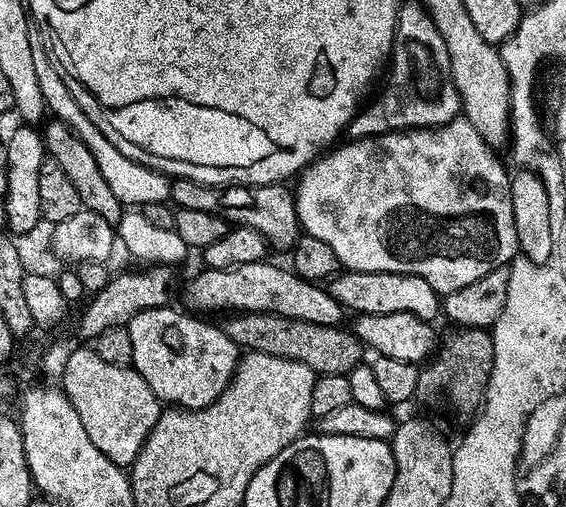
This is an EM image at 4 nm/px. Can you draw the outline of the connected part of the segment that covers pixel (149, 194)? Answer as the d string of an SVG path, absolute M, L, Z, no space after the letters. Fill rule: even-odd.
M38 34L31 38L33 61L36 62L37 77L40 80L40 89L46 99L46 107L59 121L62 121L88 146L92 152L96 163L100 166L100 171L104 174L105 181L108 182L109 189L116 194L122 205L125 206L145 206L147 204L164 204L170 200L171 177L161 176L158 172L153 172L149 168L151 165L138 160L129 160L122 153L121 147L105 131L94 125L94 120L78 105L78 100L73 96L71 85L64 82L64 78L56 70L53 60L50 59L48 44L45 39L41 40Z

